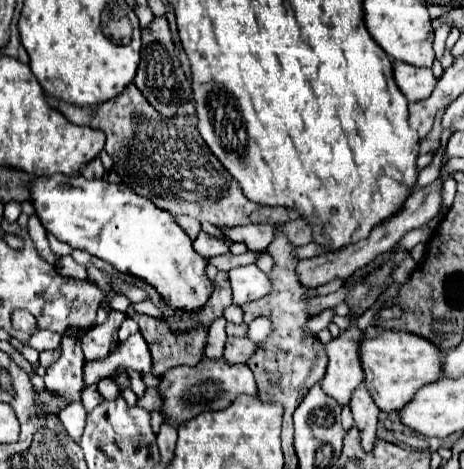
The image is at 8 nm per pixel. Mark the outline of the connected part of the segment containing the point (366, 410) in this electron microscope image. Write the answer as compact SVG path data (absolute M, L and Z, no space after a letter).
M358 386L354 392L354 398L350 402L350 410L356 422L356 428L360 430L360 440L364 450L372 450L376 444L376 424L380 410L370 402L370 394L366 394L364 386Z

